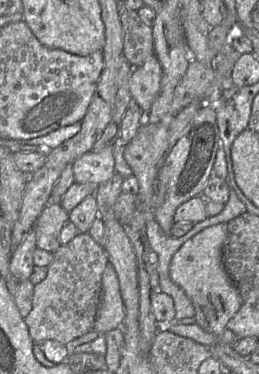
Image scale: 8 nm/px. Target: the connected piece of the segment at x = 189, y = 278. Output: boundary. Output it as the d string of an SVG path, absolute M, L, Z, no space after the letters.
M221 223L200 231L181 246L173 256L169 267L172 281L182 288L192 301L196 324L217 337L222 337L227 323L243 304L241 295L223 263L227 228L227 223Z

